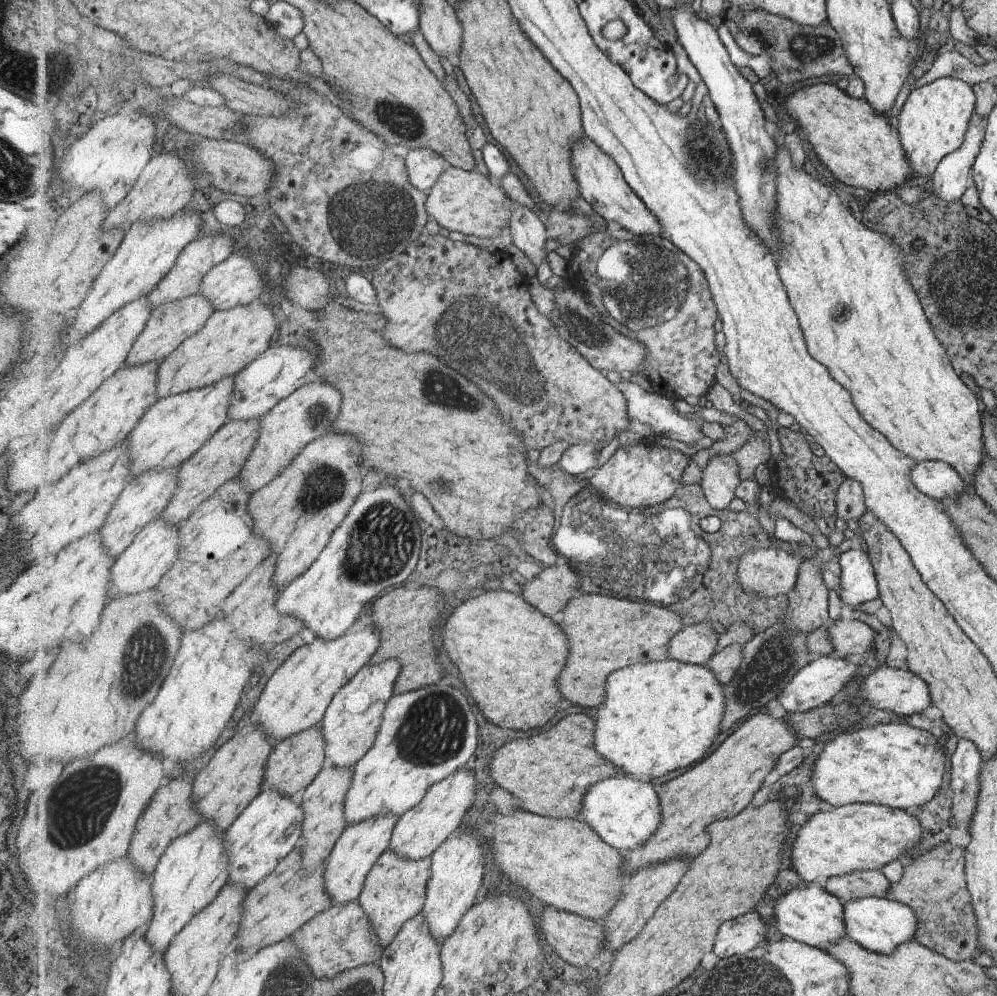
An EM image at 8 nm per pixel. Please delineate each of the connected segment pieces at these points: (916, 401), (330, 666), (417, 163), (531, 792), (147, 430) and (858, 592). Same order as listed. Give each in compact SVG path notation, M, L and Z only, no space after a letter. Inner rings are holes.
M780 146L775 156L775 166L777 166L777 217L775 224L777 234L781 238L781 254L778 255L778 271L781 280L784 280L785 288L788 291L793 308L800 316L801 328L804 329L808 351L812 353L815 360L821 361L837 382L844 386L852 393L853 402L857 406L857 410L861 412L861 416L865 418L873 426L879 430L883 436L887 437L893 448L900 449L905 455L912 457L914 460L937 460L952 465L956 472L960 474L966 483L972 484L973 476L980 468L981 462L981 418L979 418L979 408L977 408L977 398L973 396L973 392L959 380L959 376L951 370L951 361L947 360L947 350L941 346L940 342L935 340L935 334L932 332L932 326L929 324L927 317L924 315L923 306L920 304L916 291L912 288L912 284L905 276L904 256L901 248L887 237L885 234L870 230L865 226L864 221L857 220L853 216L853 212L841 204L837 188L824 184L823 180L811 178L805 172L803 166L801 169L793 166L791 162L791 154Z
M362 621L335 640L323 640L317 636L317 640L307 641L306 644L294 650L268 680L253 709L259 716L259 724L269 732L269 736L275 743L297 736L313 726L321 726L325 713L332 700L336 698L336 694L351 683L359 671L371 662L379 648L381 648L381 630L375 623L365 624Z
M429 147L410 150L407 164L411 184L428 193L450 166L444 155Z
M570 714L550 730L505 743L489 764L495 782L522 802L525 811L558 819L582 819L589 788L622 772L598 752L596 726L596 719L587 714Z
M237 376L224 378L205 388L159 399L145 414L145 420L129 434L129 450L133 452L133 476L161 468L180 467L229 420L231 396Z
M854 546L842 553L837 559L842 568L841 590L837 593L842 602L849 606L859 606L863 602L880 598L880 590L876 579L875 568L871 562L870 554L863 552L861 546Z

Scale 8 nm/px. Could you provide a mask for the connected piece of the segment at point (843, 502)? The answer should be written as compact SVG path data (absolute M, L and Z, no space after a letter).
M846 478L837 493L837 517L846 522L859 521L867 512L866 496L863 485L859 480Z

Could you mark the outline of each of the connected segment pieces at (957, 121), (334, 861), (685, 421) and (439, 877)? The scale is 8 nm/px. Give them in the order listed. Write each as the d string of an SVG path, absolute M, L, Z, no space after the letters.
M939 77L909 93L897 114L896 130L899 132L900 144L912 164L913 182L921 183L930 178L939 160L961 146L971 114L973 92L967 83L957 78Z
M387 814L387 816L377 816L369 818L359 824L348 825L345 832L337 840L333 847L329 864L325 868L325 888L328 889L329 896L333 898L333 905L347 906L355 900L359 900L364 891L369 872L376 866L377 861L389 850L393 832L400 817L397 814Z
M626 377L615 384L623 396L627 398L627 412L629 412L629 418L631 420L638 419L640 422L648 424L652 427L654 436L669 437L673 440L679 440L689 446L697 446L699 439L702 438L701 428L703 428L703 418L699 416L698 407L694 411L693 416L683 416L683 414L677 414L675 407L673 407L673 400L667 398L660 391L647 392L645 388L641 388L639 384L629 382Z
M459 832L448 838L432 854L432 879L429 880L428 899L424 904L425 912L429 914L429 926L432 934L445 941L456 931L457 924L467 914L475 902L475 896L483 884L485 876L485 848L479 842L479 832Z

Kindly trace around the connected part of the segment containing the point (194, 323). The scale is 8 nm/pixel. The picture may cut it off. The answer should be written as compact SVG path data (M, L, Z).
M197 293L185 297L175 302L167 302L159 308L153 309L152 316L145 327L145 330L139 336L139 340L133 345L133 350L126 360L126 366L137 366L137 364L147 364L147 362L162 362L173 352L177 350L197 332L201 332L205 328L205 324L209 322L215 314L216 306L209 302L207 296Z

